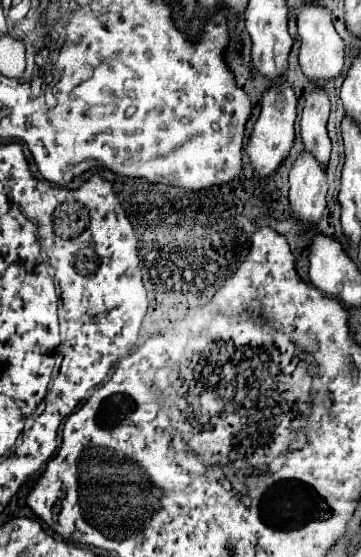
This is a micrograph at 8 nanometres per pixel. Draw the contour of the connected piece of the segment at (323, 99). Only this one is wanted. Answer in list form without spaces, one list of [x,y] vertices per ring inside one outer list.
[[[315,85],[305,95],[303,111],[301,111],[301,137],[303,137],[303,147],[315,155],[327,167],[329,163],[329,153],[331,153],[331,141],[327,135],[327,119],[331,111],[331,101],[329,93],[321,87]]]

